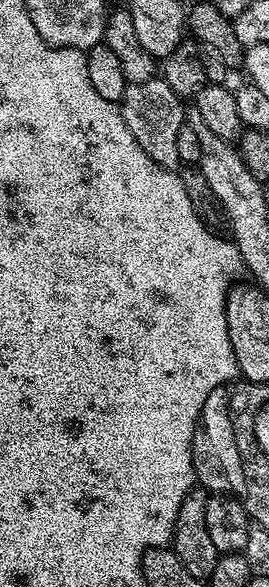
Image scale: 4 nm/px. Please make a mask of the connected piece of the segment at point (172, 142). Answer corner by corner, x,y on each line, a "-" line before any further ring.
155,75
142,83
127,84
120,102
122,118
132,131
132,139
148,151
150,160
160,163
165,169
177,170
180,162
176,155
176,135
180,135
180,127
186,119
183,98
177,97
161,76

